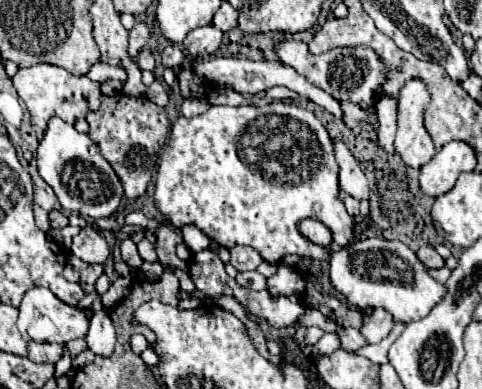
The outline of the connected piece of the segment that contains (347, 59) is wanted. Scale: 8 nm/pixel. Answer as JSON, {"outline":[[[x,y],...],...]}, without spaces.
{"outline":[[[287,39],[277,45],[277,55],[285,65],[293,67],[299,75],[303,75],[307,83],[323,89],[333,99],[351,101],[365,109],[371,107],[371,101],[377,89],[381,87],[381,83],[385,83],[387,73],[389,73],[385,63],[381,63],[381,59],[377,59],[377,53],[369,47],[335,47],[333,51],[311,55],[307,49],[307,43]]]}

